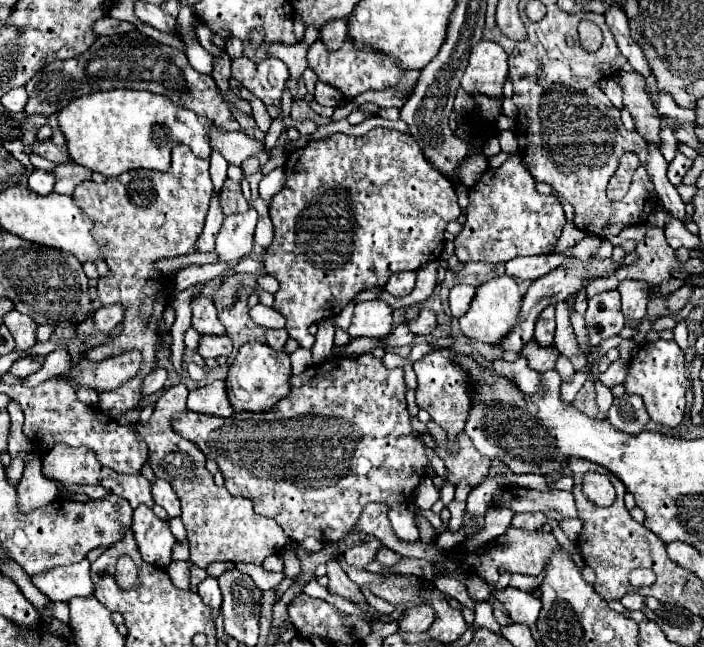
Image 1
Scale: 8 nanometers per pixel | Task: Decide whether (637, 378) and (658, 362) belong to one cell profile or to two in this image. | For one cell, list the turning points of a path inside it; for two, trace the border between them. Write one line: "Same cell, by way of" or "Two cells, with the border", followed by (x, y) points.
Same cell, by way of (641, 378), (653, 379)

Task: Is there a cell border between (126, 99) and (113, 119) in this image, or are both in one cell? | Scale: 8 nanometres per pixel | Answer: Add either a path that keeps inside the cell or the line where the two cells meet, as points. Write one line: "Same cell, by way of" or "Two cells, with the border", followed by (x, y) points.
Same cell, by way of (116, 121)

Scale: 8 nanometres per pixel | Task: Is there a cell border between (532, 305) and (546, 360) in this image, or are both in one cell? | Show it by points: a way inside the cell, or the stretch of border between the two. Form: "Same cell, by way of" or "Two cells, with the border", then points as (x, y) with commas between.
Two cells, with the border (518, 353), (524, 348), (524, 345), (529, 340), (534, 339)

